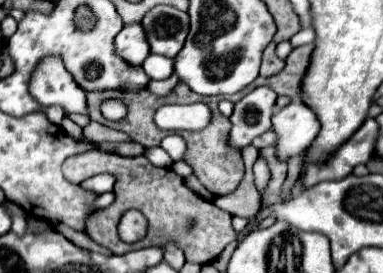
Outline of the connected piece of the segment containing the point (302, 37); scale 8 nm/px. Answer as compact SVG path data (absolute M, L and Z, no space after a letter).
M308 27L308 29L300 29L292 39L290 39L290 43L292 43L292 47L296 47L296 45L302 45L302 43L312 43L314 41L314 29L312 27Z

